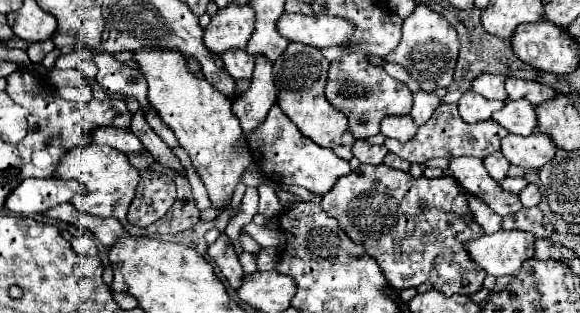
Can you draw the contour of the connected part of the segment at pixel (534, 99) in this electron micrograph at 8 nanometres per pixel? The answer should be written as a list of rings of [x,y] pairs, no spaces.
[[[507,79],[505,81],[505,91],[507,91],[507,99],[509,101],[517,101],[517,99],[527,99],[533,105],[541,105],[547,103],[551,99],[555,99],[555,91],[547,85],[541,85],[537,81],[525,81],[525,79]]]

